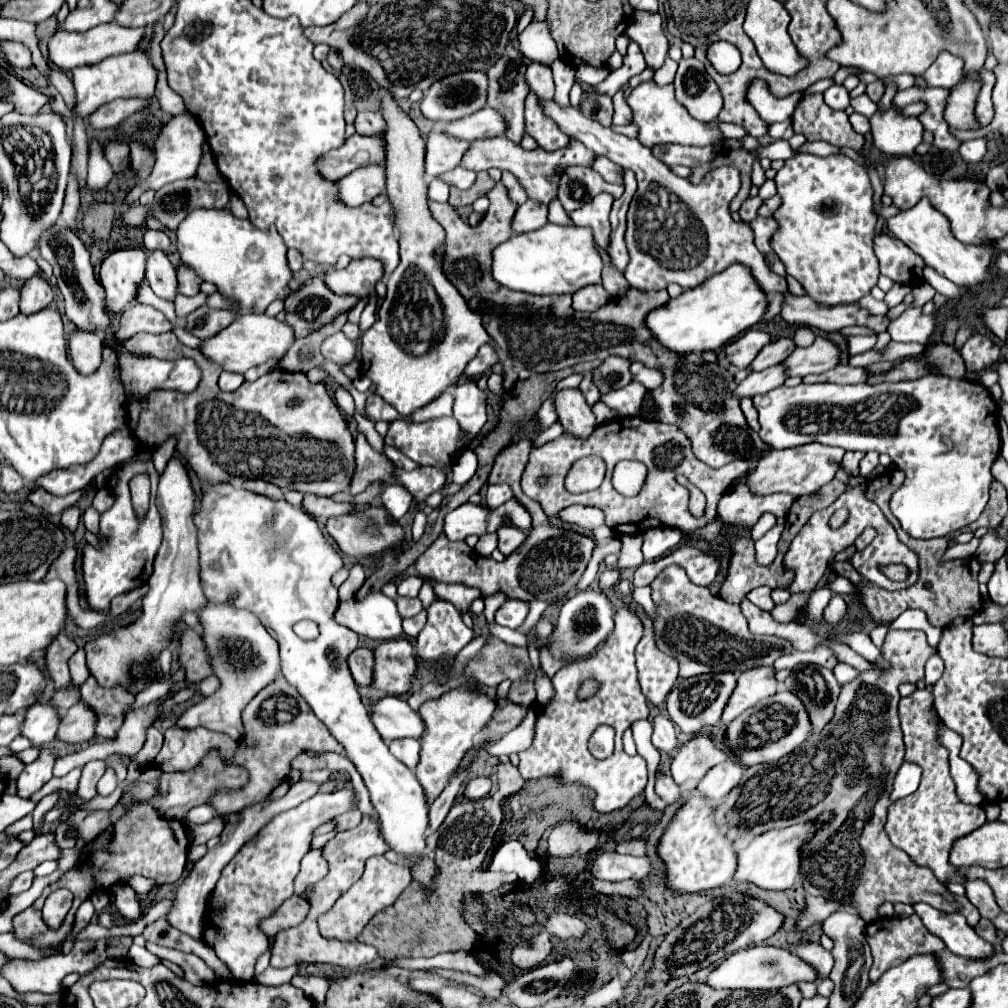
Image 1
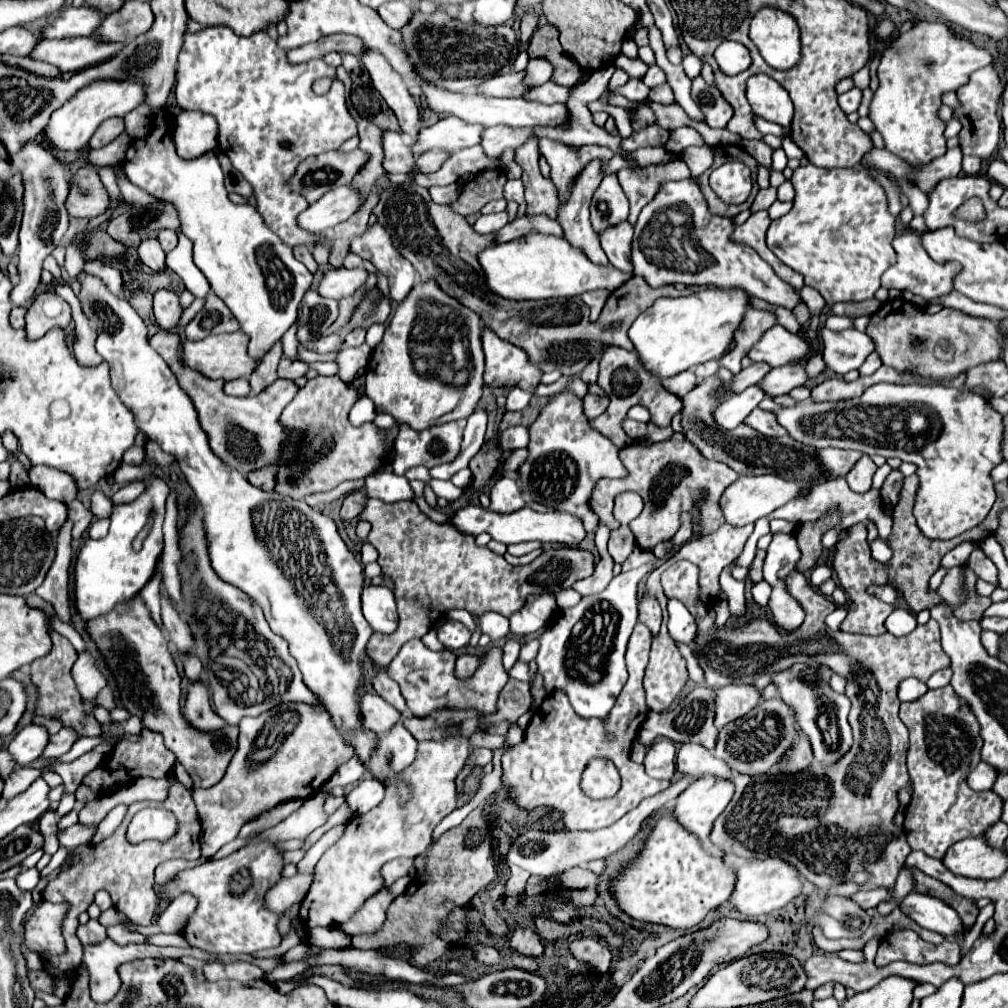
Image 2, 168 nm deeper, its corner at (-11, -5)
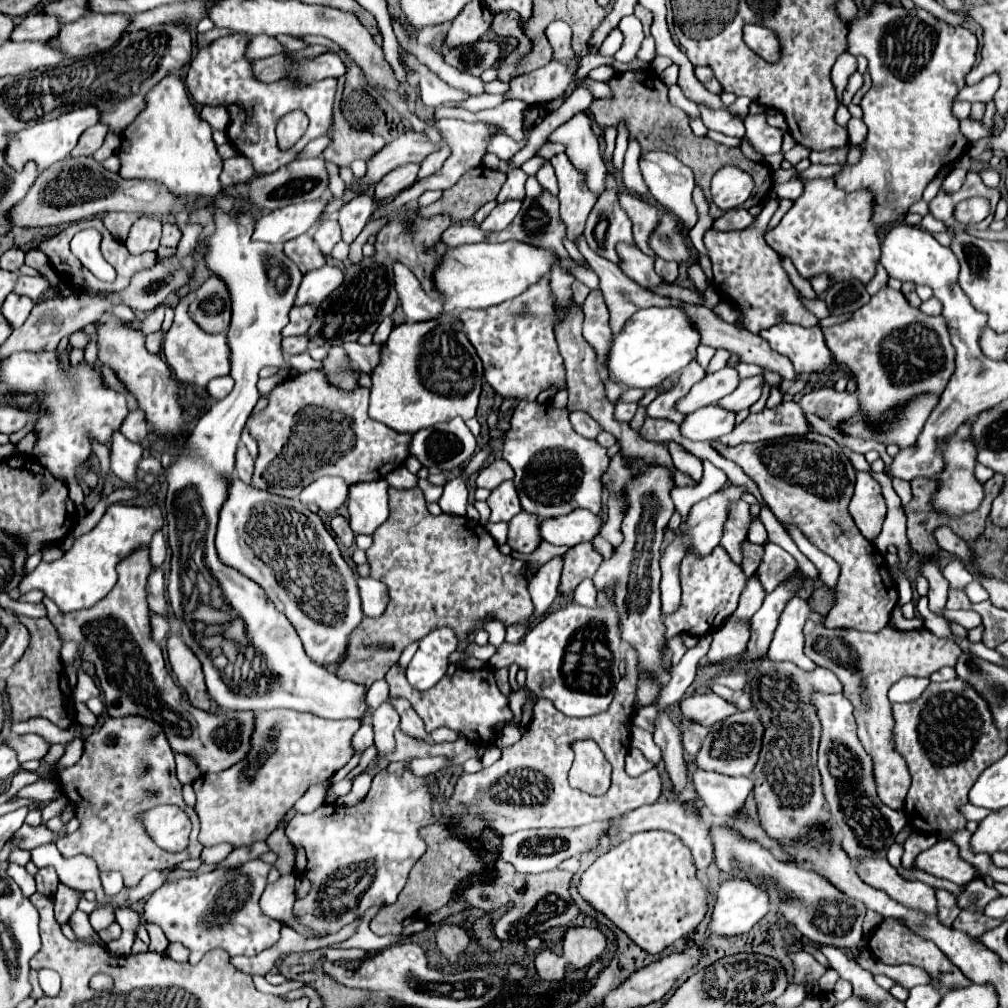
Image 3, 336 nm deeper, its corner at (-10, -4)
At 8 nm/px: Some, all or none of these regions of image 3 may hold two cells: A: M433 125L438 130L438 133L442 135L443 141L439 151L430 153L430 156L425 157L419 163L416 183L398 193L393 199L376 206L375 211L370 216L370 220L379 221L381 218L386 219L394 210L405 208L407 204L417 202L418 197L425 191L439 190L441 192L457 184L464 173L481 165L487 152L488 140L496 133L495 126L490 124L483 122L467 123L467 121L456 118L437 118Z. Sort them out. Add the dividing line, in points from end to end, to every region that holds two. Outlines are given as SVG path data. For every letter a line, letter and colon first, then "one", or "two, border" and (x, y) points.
A: two, border (442, 145), (444, 144), (450, 152), (443, 161), (443, 164), (431, 174), (417, 180)

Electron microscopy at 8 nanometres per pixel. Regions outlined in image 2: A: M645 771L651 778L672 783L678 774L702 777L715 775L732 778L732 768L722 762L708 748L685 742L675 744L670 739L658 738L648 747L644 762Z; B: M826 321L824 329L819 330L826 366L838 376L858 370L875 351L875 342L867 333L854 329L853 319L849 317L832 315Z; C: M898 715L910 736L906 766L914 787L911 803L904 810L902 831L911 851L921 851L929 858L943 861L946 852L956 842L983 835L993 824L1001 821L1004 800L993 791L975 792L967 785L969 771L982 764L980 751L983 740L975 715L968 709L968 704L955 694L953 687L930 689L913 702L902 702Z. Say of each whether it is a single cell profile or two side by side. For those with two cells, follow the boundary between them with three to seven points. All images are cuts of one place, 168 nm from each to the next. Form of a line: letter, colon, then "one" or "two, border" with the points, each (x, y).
A: two, border (677, 746), (675, 753), (677, 774)
B: two, border (825, 327), (833, 331), (853, 329)
C: one

